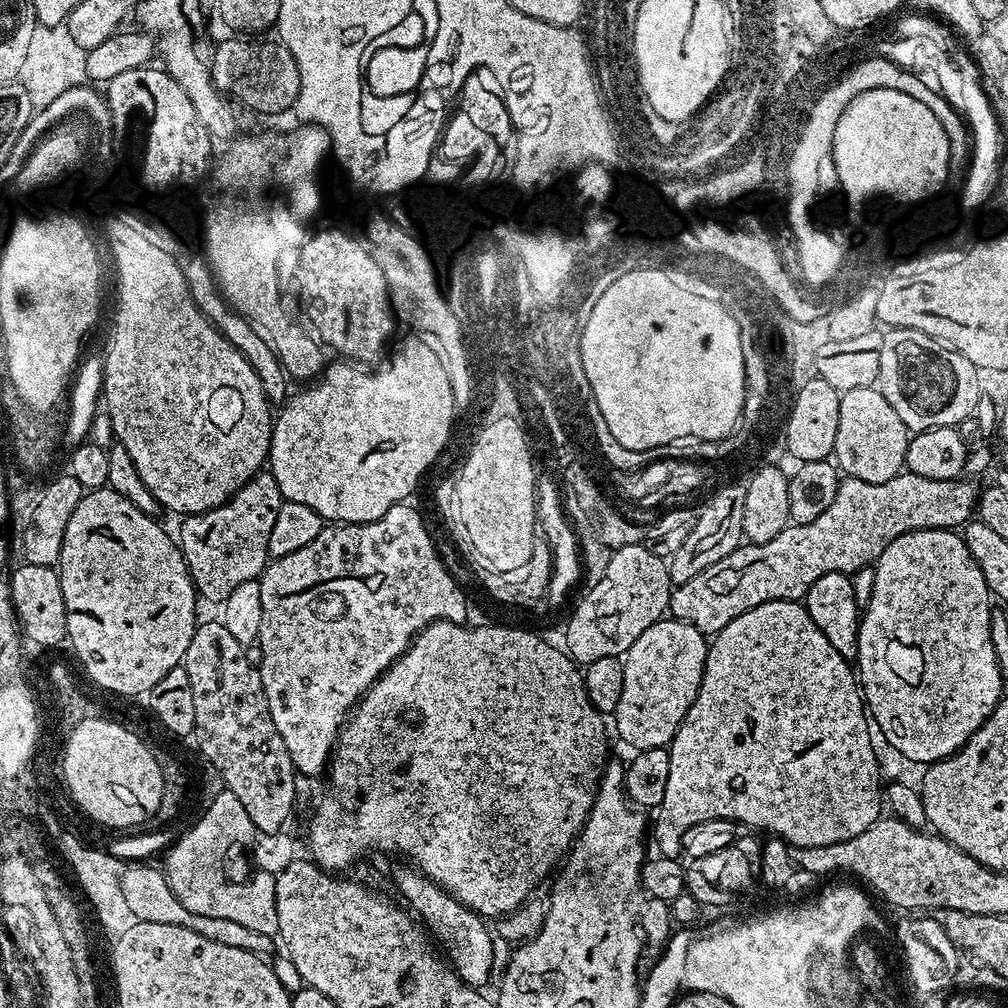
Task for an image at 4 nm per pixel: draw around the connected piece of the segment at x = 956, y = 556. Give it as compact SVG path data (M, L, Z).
M923 528L902 534L882 550L874 567L873 594L856 631L858 683L870 719L882 726L890 746L927 766L954 755L1002 699L1005 681L998 670L994 642L990 642L994 604L978 562L956 530Z

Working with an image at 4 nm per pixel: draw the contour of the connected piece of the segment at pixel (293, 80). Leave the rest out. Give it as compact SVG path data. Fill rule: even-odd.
M232 38L236 40L224 40L216 48L212 60L210 56L210 67L212 70L212 80L216 84L221 94L231 98L246 107L255 110L256 113L265 116L276 116L279 112L284 112L295 105L298 94L300 93L300 75L298 74L298 66L294 62L294 58L290 54L290 50L286 50L283 44L273 42L273 44L259 44L256 38Z

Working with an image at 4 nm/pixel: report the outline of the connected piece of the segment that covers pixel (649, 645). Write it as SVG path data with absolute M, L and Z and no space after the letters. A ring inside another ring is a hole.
M662 618L658 622L654 622L646 630L642 630L642 634L638 634L638 642L634 642L634 646L630 646L630 650L624 653L622 659L624 661L624 677L622 678L622 698L618 701L618 706L614 713L616 719L616 732L632 747L632 750L642 748L668 748L672 739L676 736L676 731L682 726L682 722L686 718L686 714L690 710L690 706L694 702L694 698L698 694L698 690L702 686L702 674L706 666L706 654L708 653L709 641L706 639L705 633L699 632L692 624L687 624L681 620L671 618Z

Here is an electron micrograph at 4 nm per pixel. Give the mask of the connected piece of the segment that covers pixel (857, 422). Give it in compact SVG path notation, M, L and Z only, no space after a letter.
M879 387L846 390L840 393L838 406L838 434L834 438L832 456L844 476L853 476L862 482L890 482L899 472L905 471L906 450L910 430L898 418L894 406L886 402Z

